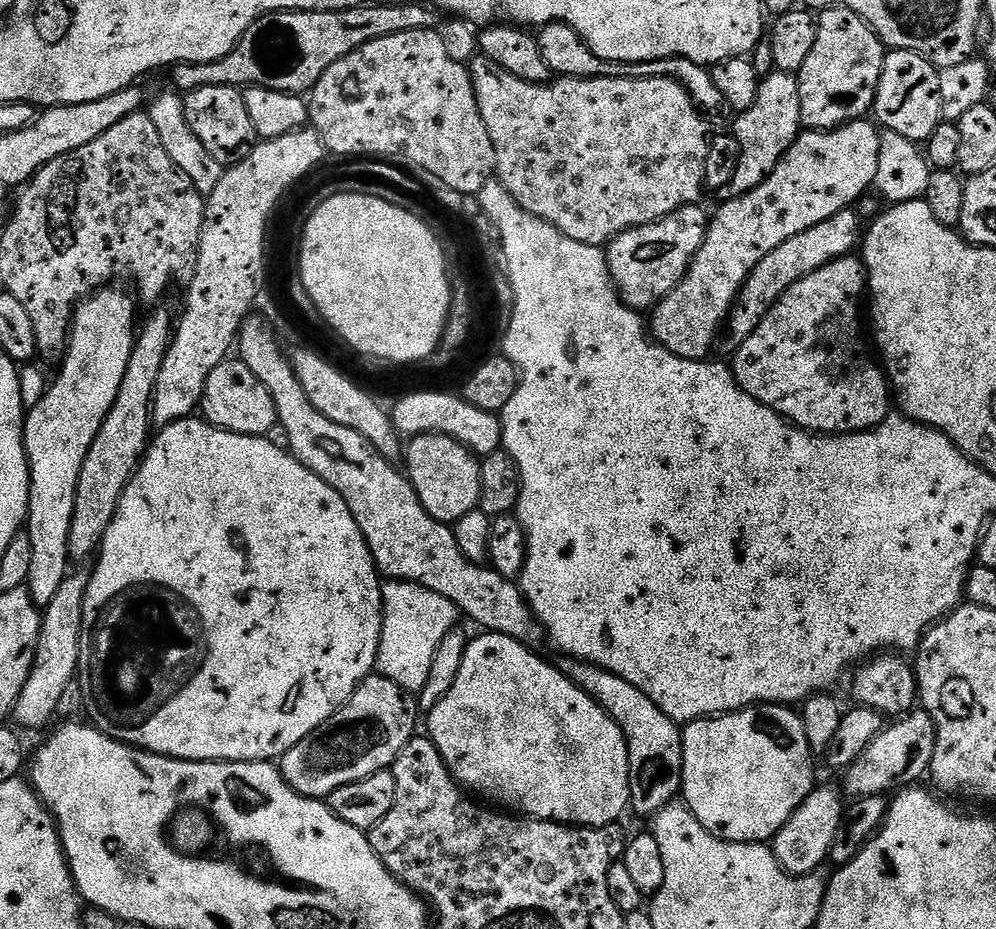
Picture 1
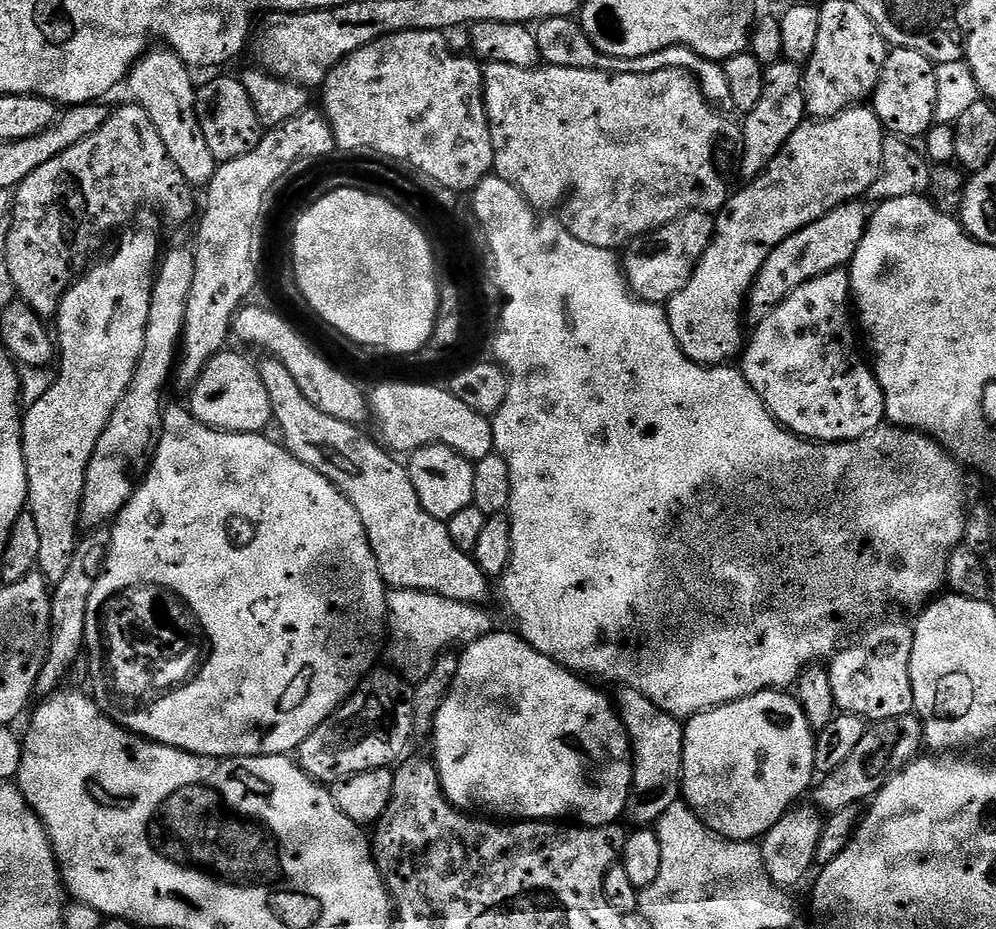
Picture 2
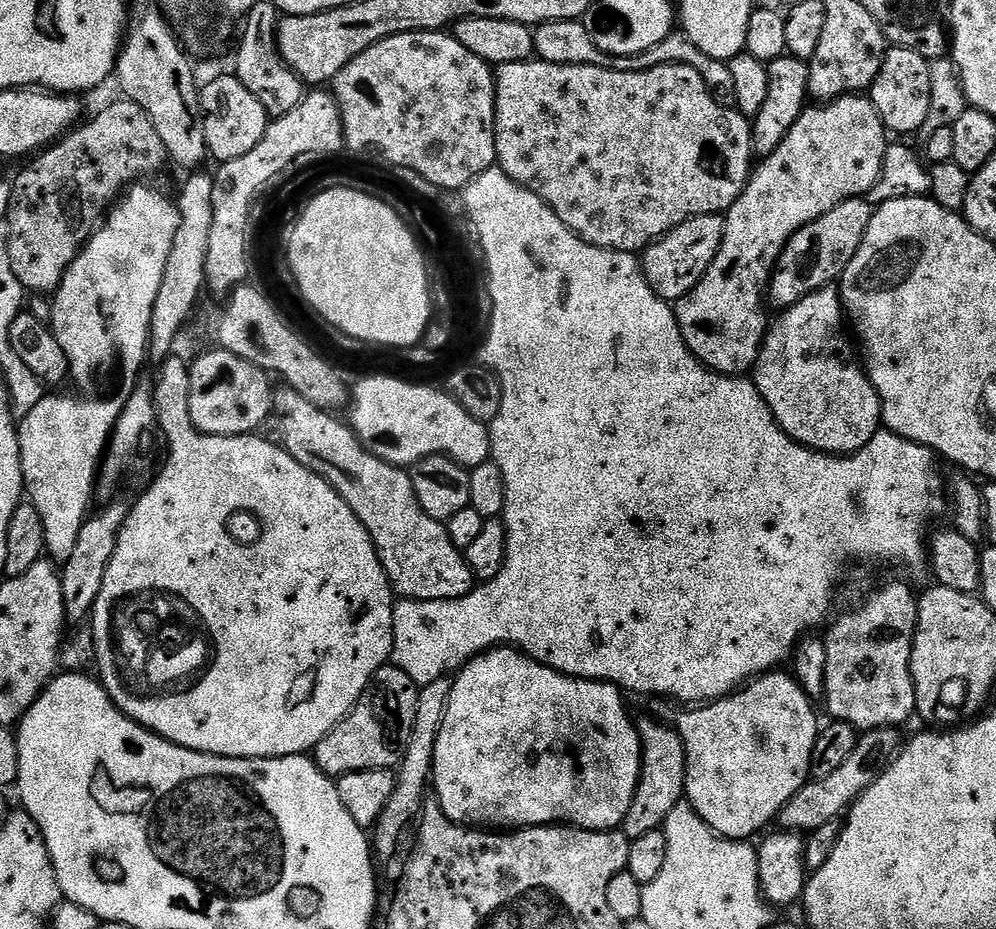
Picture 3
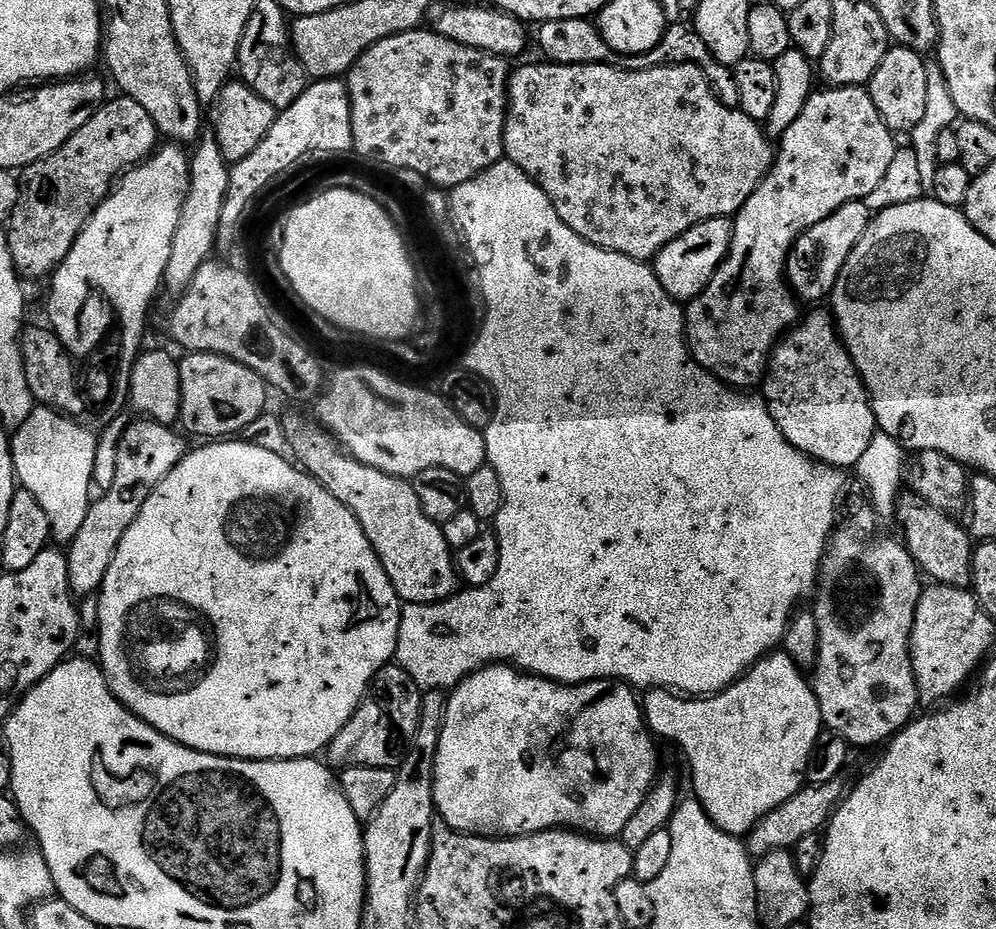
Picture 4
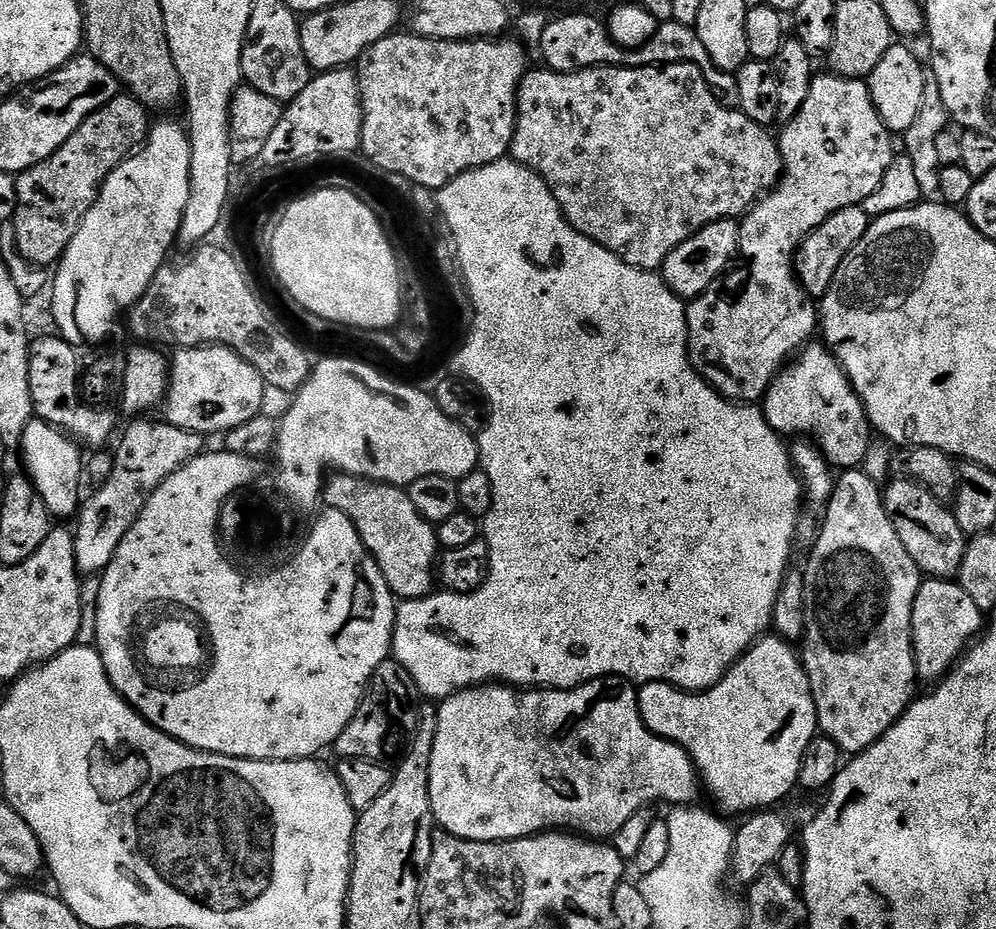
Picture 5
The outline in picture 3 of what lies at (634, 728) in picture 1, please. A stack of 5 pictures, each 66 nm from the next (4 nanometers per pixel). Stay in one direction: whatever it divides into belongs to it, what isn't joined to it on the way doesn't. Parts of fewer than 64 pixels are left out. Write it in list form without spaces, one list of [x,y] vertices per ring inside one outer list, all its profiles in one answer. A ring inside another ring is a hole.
[[[640,720],[640,781],[634,790],[634,802],[626,814],[622,831],[629,840],[642,838],[642,834],[659,832],[664,827],[670,810],[684,799],[686,786],[686,750],[679,732],[671,723],[659,724],[656,720]]]

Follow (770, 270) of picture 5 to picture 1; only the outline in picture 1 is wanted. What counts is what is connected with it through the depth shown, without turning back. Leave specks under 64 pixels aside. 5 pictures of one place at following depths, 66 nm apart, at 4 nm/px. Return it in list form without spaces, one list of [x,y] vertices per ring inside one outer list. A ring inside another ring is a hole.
[[[868,118],[854,120],[840,128],[801,131],[778,162],[778,166],[774,166],[774,170],[760,185],[746,194],[725,199],[725,204],[717,210],[716,216],[714,212],[709,219],[706,238],[686,275],[670,290],[670,294],[666,294],[666,298],[662,298],[651,309],[650,328],[655,339],[687,360],[709,359],[708,351],[715,346],[716,335],[719,332],[721,335],[732,305],[736,302],[736,296],[754,266],[758,266],[758,262],[762,262],[762,258],[766,258],[770,250],[782,246],[786,238],[794,238],[794,234],[802,234],[802,230],[810,230],[810,226],[826,222],[826,218],[838,214],[838,210],[853,207],[875,185],[881,133],[881,129]]]

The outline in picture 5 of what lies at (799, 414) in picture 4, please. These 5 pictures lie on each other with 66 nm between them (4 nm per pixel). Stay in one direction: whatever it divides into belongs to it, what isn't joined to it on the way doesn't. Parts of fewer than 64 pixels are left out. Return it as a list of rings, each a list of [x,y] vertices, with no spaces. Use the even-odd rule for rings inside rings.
[[[823,342],[809,343],[791,363],[781,368],[775,382],[764,394],[762,411],[766,422],[770,422],[772,429],[780,433],[781,437],[811,438],[833,469],[856,470],[867,461],[874,432],[868,423],[864,404],[854,390],[850,378],[844,373],[844,367],[836,359],[831,348]]]

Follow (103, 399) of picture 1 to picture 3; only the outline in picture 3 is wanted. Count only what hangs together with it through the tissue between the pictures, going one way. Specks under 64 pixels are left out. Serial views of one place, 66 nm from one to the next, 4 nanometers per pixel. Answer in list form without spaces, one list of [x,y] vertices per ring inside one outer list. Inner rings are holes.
[[[136,182],[116,201],[114,207],[104,217],[99,228],[84,243],[80,253],[68,267],[68,273],[57,286],[52,300],[52,320],[50,327],[58,346],[68,359],[71,379],[80,384],[88,384],[103,368],[108,368],[116,360],[116,368],[124,379],[125,393],[138,386],[136,375],[140,372],[148,356],[148,331],[154,310],[154,298],[158,298],[158,286],[162,286],[162,274],[170,258],[170,246],[174,246],[174,234],[178,234],[180,209],[160,188],[151,188],[151,183]],[[123,391],[121,393],[114,393],[109,400],[95,400],[92,396],[52,396],[52,394],[45,394],[38,402],[38,406],[34,406],[34,410],[30,410],[30,414],[26,414],[19,421],[20,461],[22,462],[22,474],[24,475],[26,496],[33,506],[36,507],[40,517],[42,517],[44,551],[53,561],[63,562],[70,558],[70,554],[74,554],[74,545],[78,542],[78,534],[82,530],[84,521],[87,520],[90,515],[88,503],[91,502],[92,496],[94,500],[94,489],[98,484],[98,465],[101,463],[105,448],[108,447],[108,437],[112,435],[112,427],[116,425],[116,419],[122,414],[125,399],[126,396]]]

